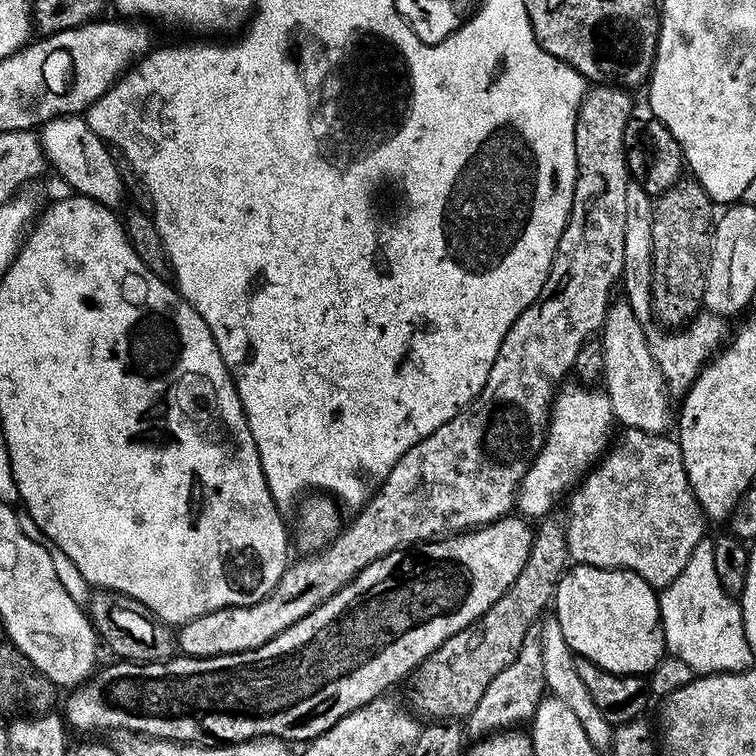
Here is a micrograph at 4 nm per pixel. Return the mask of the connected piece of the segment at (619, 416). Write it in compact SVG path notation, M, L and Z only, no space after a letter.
M623 298L613 299L608 305L608 313L604 319L604 326L598 336L602 344L602 362L604 370L602 373L602 388L610 398L613 417L617 421L621 420L624 428L637 428L643 432L655 432L664 434L669 431L668 423L673 423L674 412L668 409L670 393L664 387L664 379L658 370L654 358L650 354L648 345L648 332L645 325L634 314L634 310L629 306L628 301Z

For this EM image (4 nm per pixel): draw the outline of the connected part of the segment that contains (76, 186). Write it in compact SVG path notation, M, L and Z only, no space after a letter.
M74 115L50 120L39 129L38 135L47 163L56 167L57 174L72 187L69 189L73 193L89 196L91 200L105 204L110 209L119 209L120 199L124 196L124 180L116 165L117 157L99 132L90 130L87 119Z

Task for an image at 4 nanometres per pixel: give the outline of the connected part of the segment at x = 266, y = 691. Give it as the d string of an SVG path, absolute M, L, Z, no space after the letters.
M509 514L501 516L492 524L484 524L481 528L473 528L467 532L457 532L454 536L430 540L411 550L386 554L382 558L370 562L370 566L363 568L341 592L331 596L327 602L315 608L310 614L306 614L306 618L294 622L294 626L282 630L282 634L270 638L270 642L266 642L266 646L258 646L252 652L211 656L205 660L176 654L171 659L150 664L112 662L114 664L109 668L101 667L90 679L67 693L68 701L64 704L64 712L62 711L63 719L71 731L72 728L76 732L96 732L99 728L121 728L119 731L124 734L148 736L152 739L181 744L203 744L205 746L225 744L231 746L241 744L243 740L265 738L275 738L285 742L312 740L315 736L320 736L326 730L330 730L330 726L334 726L334 722L346 718L346 714L366 706L372 700L381 699L387 693L384 691L394 687L399 680L404 680L407 676L409 679L416 669L427 660L428 656L434 654L438 650L438 646L442 646L442 642L446 642L451 636L474 623L482 614L486 614L486 610L490 610L490 606L494 606L494 602L498 602L498 598L502 598L502 594L506 594L506 590L510 590L510 586L518 578L518 574L522 574L522 566L526 566L526 558L530 558L533 531L533 525L527 519L516 514Z

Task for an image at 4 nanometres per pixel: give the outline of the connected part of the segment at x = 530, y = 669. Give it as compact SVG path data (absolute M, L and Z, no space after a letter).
M529 630L526 634L526 642L522 642L522 650L518 650L518 658L502 670L502 674L494 674L490 686L486 686L486 694L478 706L466 718L466 732L473 741L479 742L493 734L499 734L505 730L515 729L523 722L531 721L536 715L536 707L545 699L547 682L545 667L542 660L543 648L540 645L540 632Z

